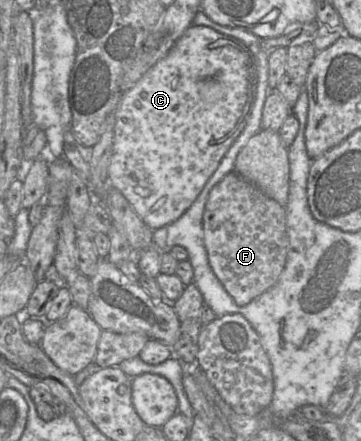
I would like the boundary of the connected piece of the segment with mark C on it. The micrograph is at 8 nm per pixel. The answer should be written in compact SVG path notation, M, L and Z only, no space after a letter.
M191 25L168 54L123 94L116 109L108 185L123 194L151 230L173 223L192 205L244 129L256 87L256 57L249 46L211 27Z

